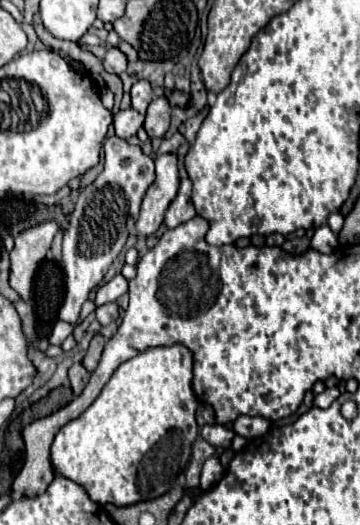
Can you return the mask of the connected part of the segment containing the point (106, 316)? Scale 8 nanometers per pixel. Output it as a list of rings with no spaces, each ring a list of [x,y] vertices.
[[[107,303],[103,307],[97,307],[97,321],[101,325],[109,325],[111,321],[115,321],[119,317],[119,305],[117,303]]]

